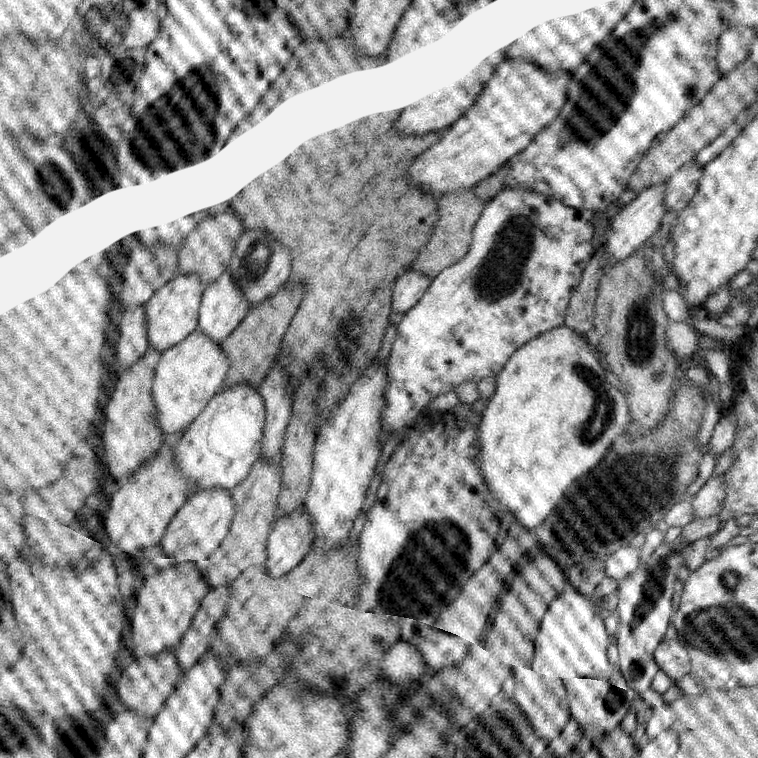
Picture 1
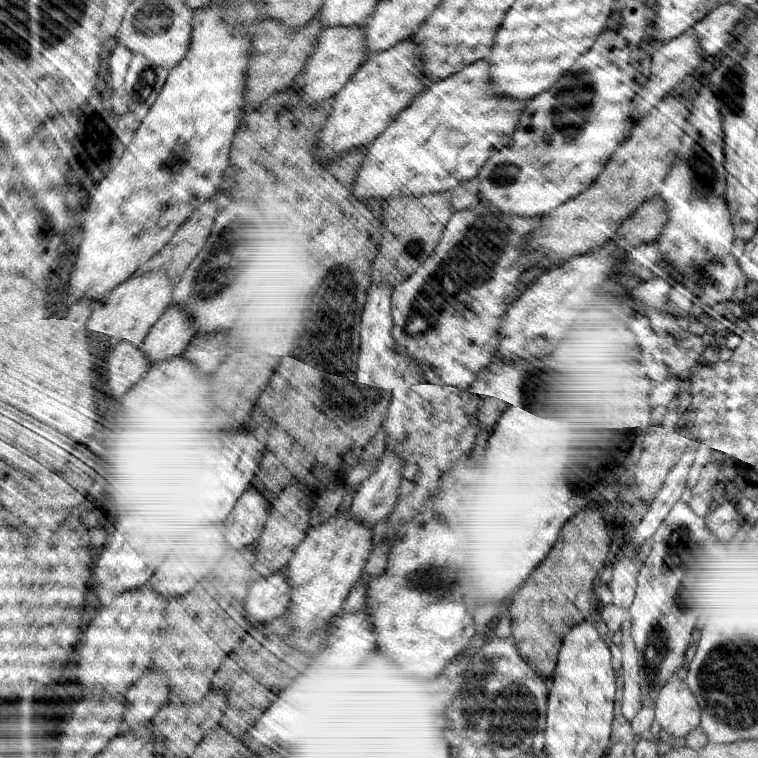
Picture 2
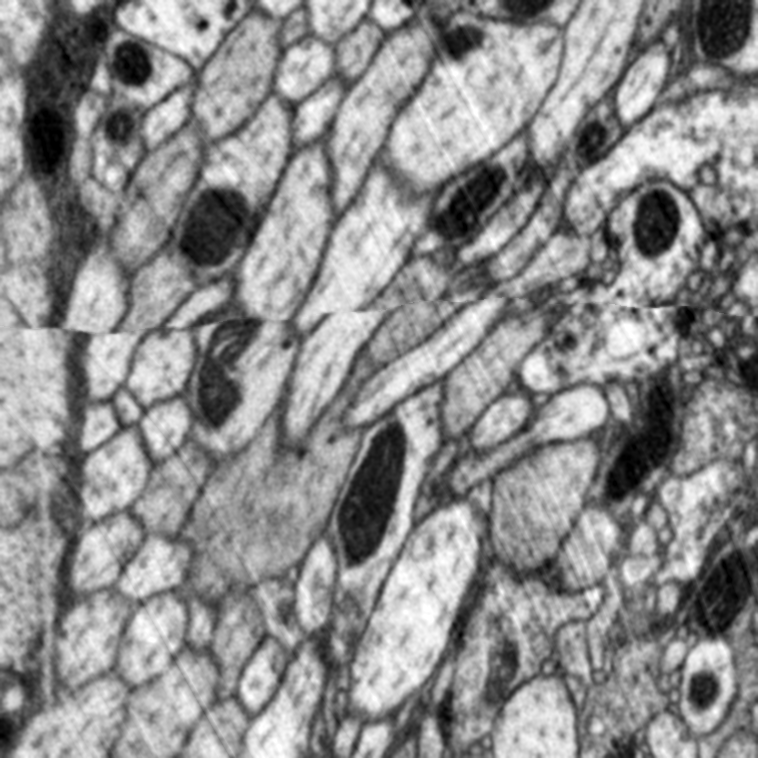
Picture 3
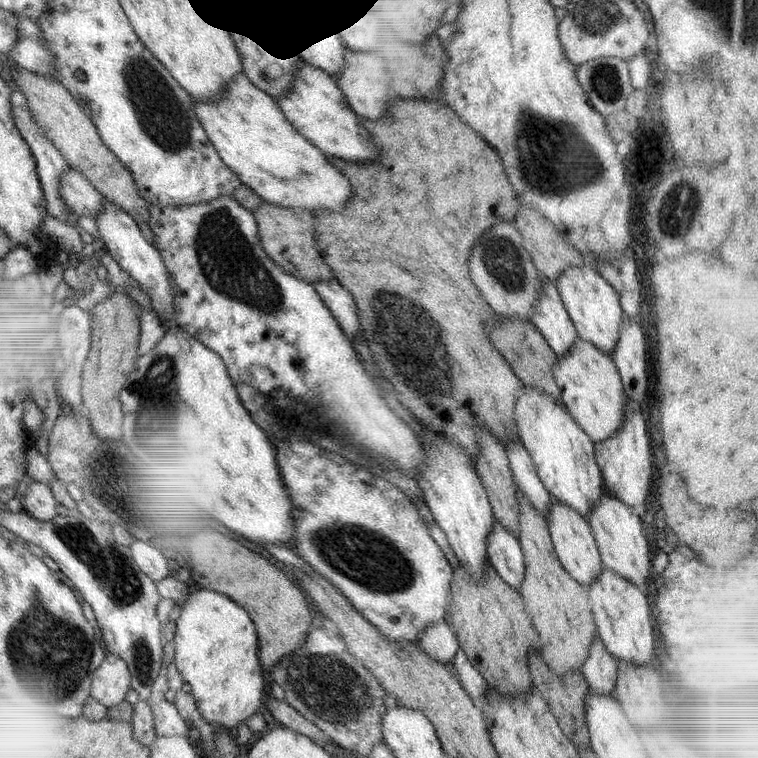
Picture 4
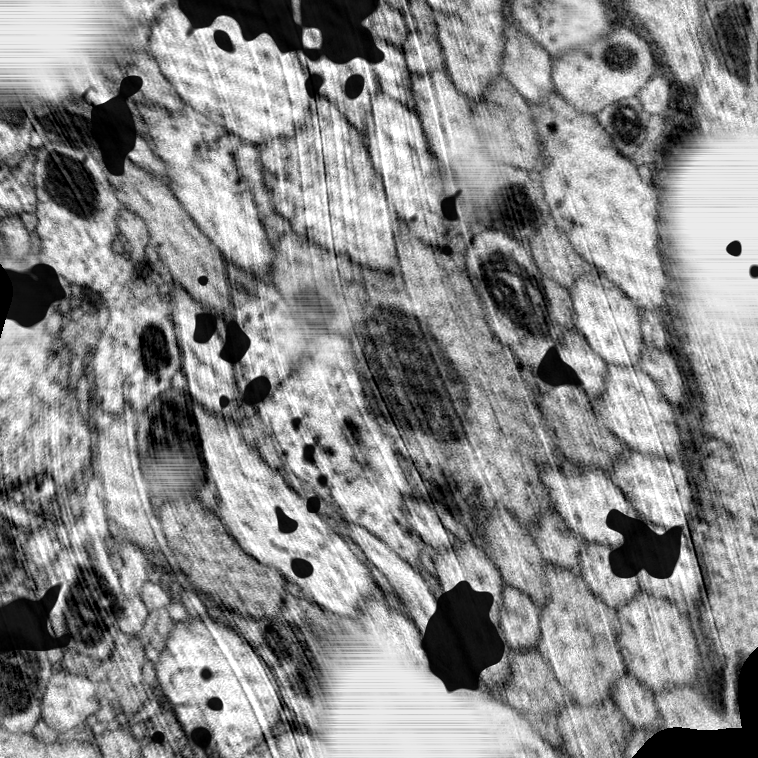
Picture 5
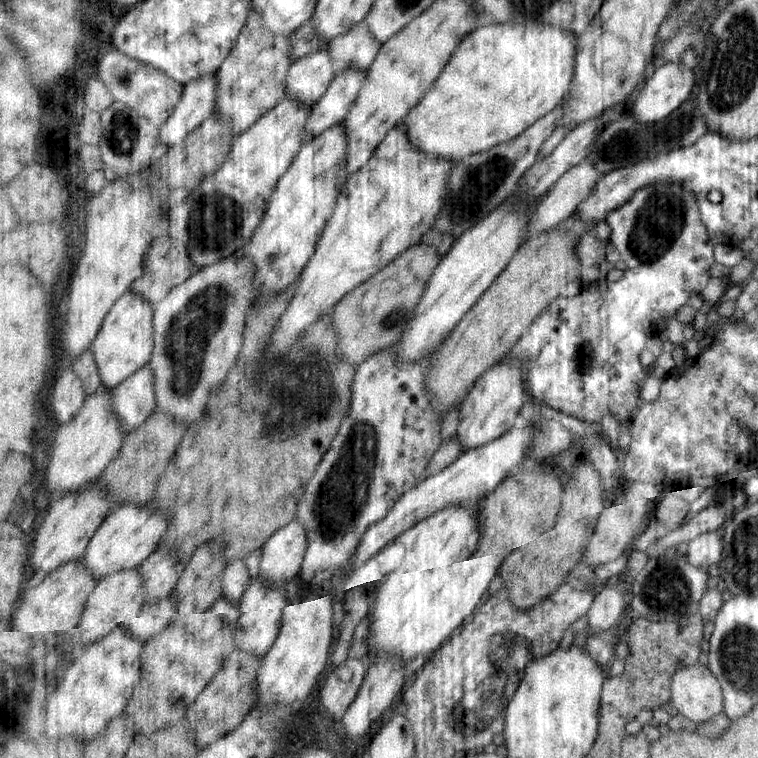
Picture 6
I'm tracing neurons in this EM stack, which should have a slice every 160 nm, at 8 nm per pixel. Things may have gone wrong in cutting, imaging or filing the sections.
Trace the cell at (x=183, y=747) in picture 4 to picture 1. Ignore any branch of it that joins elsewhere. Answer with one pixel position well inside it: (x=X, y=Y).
(x=655, y=756)

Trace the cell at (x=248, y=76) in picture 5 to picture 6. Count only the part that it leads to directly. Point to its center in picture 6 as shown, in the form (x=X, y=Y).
(x=506, y=77)

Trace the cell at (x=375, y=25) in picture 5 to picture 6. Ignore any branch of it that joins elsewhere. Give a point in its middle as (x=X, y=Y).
(x=357, y=49)

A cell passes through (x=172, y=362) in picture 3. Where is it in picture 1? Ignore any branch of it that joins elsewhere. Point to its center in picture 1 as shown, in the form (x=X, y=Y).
(x=174, y=313)

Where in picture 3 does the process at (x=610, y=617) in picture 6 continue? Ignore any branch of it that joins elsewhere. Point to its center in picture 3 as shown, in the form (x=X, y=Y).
(x=574, y=648)

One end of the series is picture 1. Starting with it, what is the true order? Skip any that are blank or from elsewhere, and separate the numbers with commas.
1, 4, 2, 5, 6, 3

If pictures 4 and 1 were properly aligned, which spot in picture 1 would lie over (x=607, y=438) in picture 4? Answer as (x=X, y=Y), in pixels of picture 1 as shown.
(x=150, y=436)

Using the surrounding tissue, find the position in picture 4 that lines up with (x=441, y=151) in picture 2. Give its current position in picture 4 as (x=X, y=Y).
(x=288, y=180)

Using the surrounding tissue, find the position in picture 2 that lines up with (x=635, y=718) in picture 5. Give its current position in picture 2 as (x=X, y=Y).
(x=124, y=745)

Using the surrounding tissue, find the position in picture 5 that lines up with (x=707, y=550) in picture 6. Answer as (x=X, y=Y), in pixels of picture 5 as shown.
(x=46, y=564)

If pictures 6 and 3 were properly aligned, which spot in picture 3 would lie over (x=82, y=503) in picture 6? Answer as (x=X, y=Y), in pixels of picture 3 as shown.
(x=131, y=502)

